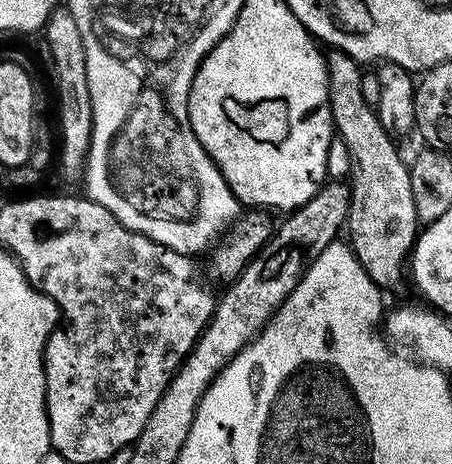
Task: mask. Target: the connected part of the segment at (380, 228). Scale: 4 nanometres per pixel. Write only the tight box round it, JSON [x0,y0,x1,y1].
[327,49,418,289]

